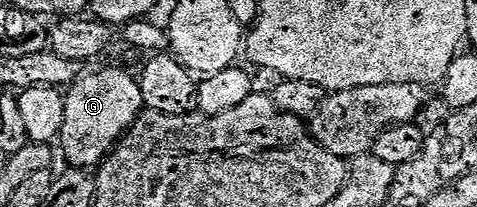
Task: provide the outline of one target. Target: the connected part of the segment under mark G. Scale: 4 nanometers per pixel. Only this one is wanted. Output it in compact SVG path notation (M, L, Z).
M99 67L96 71L84 70L71 87L65 91L65 117L57 136L57 143L63 146L67 159L76 163L79 169L95 169L111 154L116 143L126 135L131 124L139 118L144 110L143 94L139 80L130 75L123 67Z

